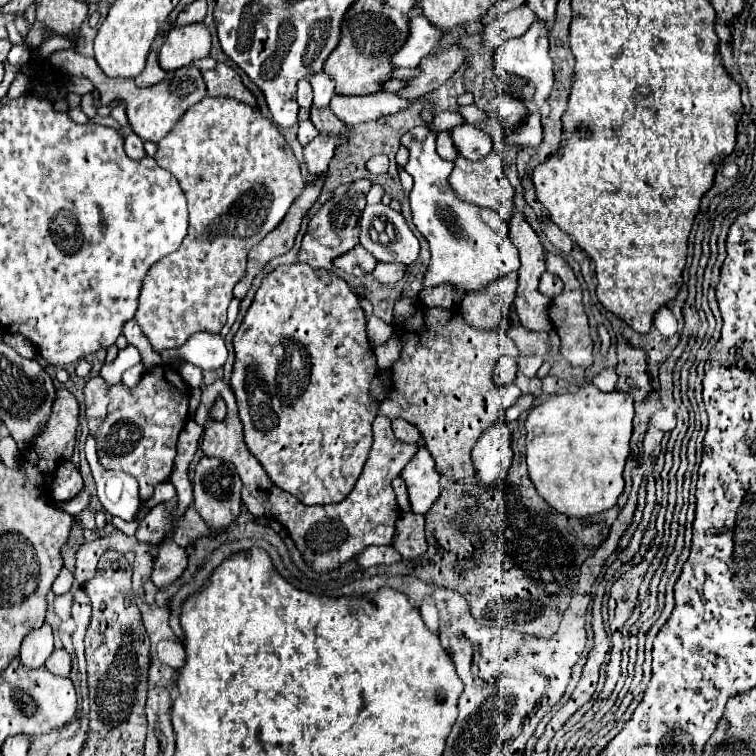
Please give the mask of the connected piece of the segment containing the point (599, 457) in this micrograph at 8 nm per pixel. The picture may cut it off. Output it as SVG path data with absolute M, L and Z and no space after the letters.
M593 384L581 386L575 394L553 394L543 404L535 406L525 422L527 430L527 466L529 476L537 488L537 494L559 514L585 518L605 512L617 504L619 494L625 488L623 466L631 454L631 426L633 400L625 392L599 392Z

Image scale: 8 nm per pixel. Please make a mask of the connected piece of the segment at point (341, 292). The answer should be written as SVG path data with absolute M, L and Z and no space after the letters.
M287 264L287 266L279 266L275 268L271 274L267 274L263 278L261 288L255 294L255 300L251 302L245 320L241 322L233 346L235 346L235 368L233 368L233 376L231 376L231 390L237 398L237 406L239 406L239 418L243 422L243 430L245 430L245 444L247 450L259 460L259 464L265 468L267 476L271 478L271 482L293 494L297 500L301 500L307 506L325 506L325 504L335 504L341 502L343 498L347 498L347 494L353 490L361 468L367 460L367 454L371 450L371 424L377 416L377 408L379 402L369 398L369 382L371 376L377 374L377 362L375 362L375 354L373 348L367 340L367 332L365 332L365 314L359 306L359 298L351 292L351 288L347 286L345 280L341 280L339 276L335 276L333 272L315 272L311 268L307 268L307 264Z

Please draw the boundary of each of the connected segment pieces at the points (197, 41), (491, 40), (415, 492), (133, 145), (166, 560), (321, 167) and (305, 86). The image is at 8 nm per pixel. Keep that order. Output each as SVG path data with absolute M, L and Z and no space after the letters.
M203 24L173 26L159 50L159 66L165 72L179 70L199 58L209 56L209 50L211 34Z
M527 4L509 10L501 16L497 16L495 20L491 20L487 24L487 28L483 30L483 38L485 38L485 46L491 50L499 50L499 46L515 36L523 36L527 32L527 28L537 20L535 12L531 8L527 8Z
M420 446L411 462L403 468L401 478L409 490L411 512L427 514L441 494L441 484L433 457L425 446Z
M129 132L125 136L125 154L133 160L141 160L145 158L145 150L143 150L143 140L139 140L139 136L135 136L135 132Z
M165 540L165 544L159 548L159 554L155 558L155 568L151 574L151 580L157 588L165 588L179 580L183 572L187 570L187 552L185 548L177 546L171 540Z
M319 134L313 142L309 142L305 146L303 160L305 160L307 172L309 172L307 182L315 182L315 178L319 178L327 172L333 152L335 152L335 140L331 140L331 136L323 136L323 134Z
M299 80L299 84L297 84L297 102L299 102L299 106L303 106L303 108L309 108L311 106L311 84L309 84L309 80Z

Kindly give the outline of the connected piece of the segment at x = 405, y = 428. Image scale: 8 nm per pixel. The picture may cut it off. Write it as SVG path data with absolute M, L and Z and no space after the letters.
M391 422L391 426L401 442L417 442L421 438L421 432L409 422Z

